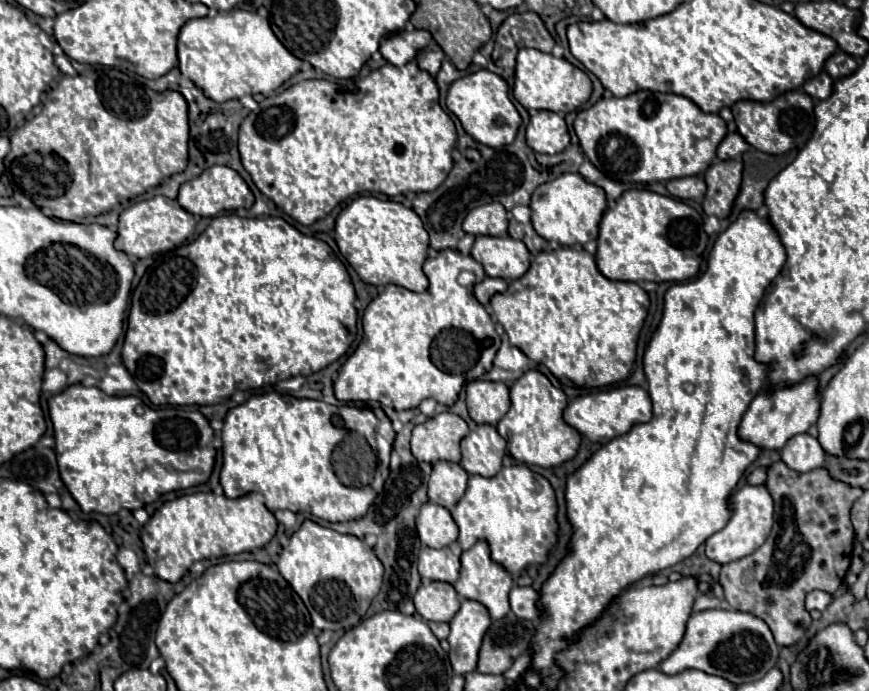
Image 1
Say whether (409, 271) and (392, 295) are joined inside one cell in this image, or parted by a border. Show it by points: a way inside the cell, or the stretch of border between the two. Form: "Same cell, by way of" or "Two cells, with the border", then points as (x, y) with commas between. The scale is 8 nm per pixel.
Two cells, with the border (384, 287), (389, 284), (396, 284), (418, 293), (428, 290), (429, 279), (422, 269), (428, 257)

